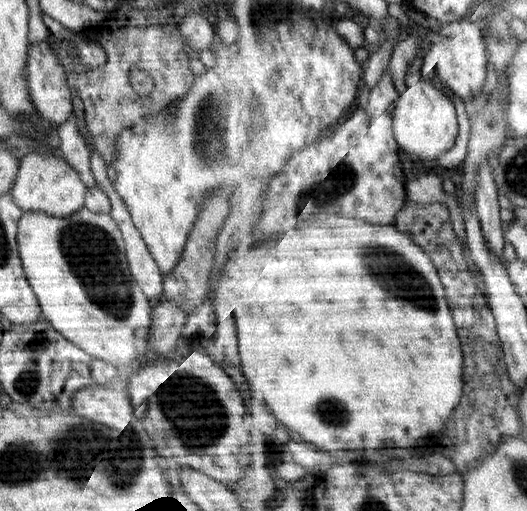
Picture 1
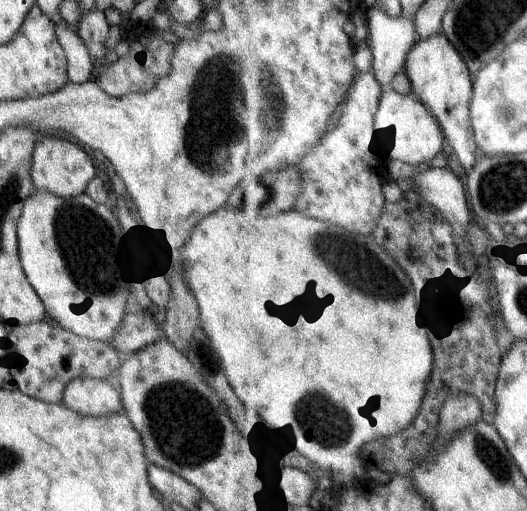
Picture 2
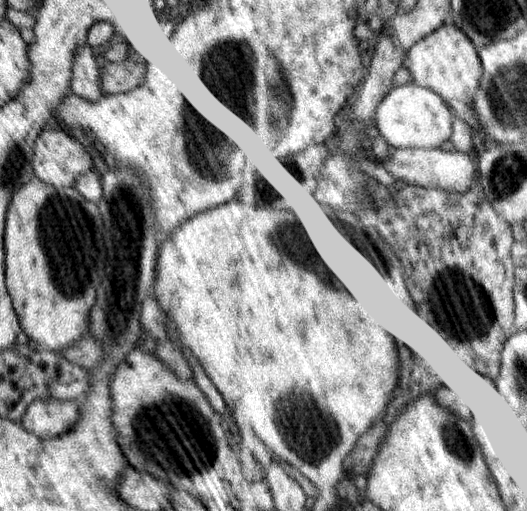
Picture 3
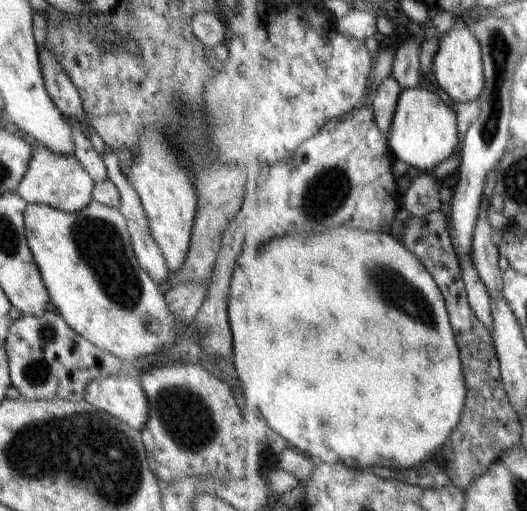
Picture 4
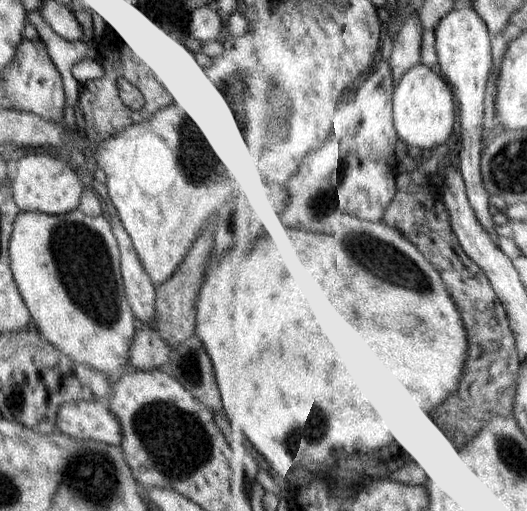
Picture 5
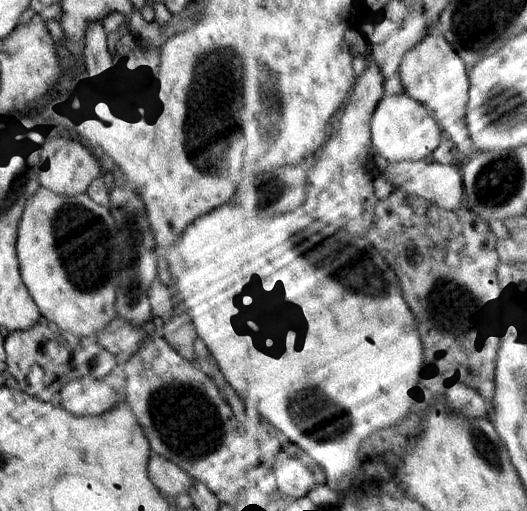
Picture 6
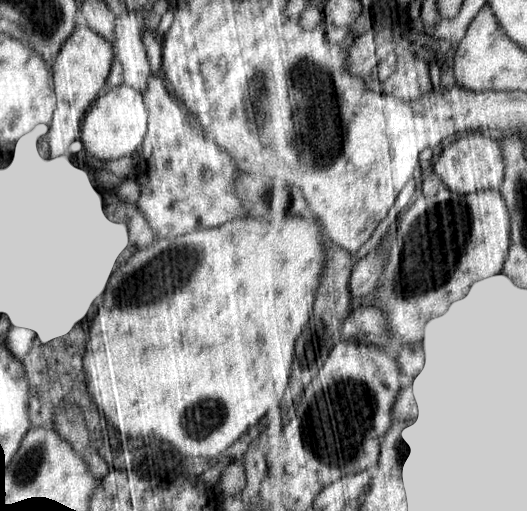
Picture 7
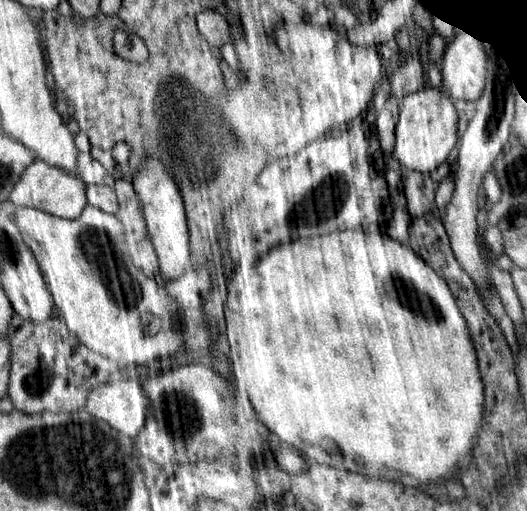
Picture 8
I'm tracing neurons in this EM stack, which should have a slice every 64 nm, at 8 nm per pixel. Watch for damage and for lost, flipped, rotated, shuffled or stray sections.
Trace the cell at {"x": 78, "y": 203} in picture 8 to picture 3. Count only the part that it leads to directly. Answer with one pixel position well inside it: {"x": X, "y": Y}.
{"x": 59, "y": 159}

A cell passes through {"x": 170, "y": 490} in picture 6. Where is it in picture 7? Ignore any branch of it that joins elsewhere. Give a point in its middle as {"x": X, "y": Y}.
{"x": 330, "y": 503}

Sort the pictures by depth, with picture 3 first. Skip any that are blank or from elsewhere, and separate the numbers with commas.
3, 6, 2, 7, 5, 1, 4, 8

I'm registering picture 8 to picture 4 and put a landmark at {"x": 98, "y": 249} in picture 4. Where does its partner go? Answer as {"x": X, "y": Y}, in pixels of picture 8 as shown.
{"x": 94, "y": 251}

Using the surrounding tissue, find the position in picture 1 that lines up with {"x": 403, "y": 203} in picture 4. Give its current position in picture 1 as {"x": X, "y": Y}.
{"x": 410, "y": 194}

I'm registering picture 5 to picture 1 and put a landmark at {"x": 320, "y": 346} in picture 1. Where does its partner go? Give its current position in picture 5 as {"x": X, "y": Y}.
{"x": 293, "y": 376}

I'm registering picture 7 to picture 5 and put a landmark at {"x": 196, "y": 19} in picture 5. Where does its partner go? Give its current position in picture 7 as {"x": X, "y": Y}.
{"x": 343, "y": 7}

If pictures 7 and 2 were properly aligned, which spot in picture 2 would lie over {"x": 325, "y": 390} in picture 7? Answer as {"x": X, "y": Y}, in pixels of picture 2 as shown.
{"x": 194, "y": 391}

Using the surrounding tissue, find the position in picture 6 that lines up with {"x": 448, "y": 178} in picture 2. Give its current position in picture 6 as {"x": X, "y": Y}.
{"x": 448, "y": 173}

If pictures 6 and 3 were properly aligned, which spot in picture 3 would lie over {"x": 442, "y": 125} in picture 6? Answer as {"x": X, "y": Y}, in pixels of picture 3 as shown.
{"x": 458, "y": 112}

